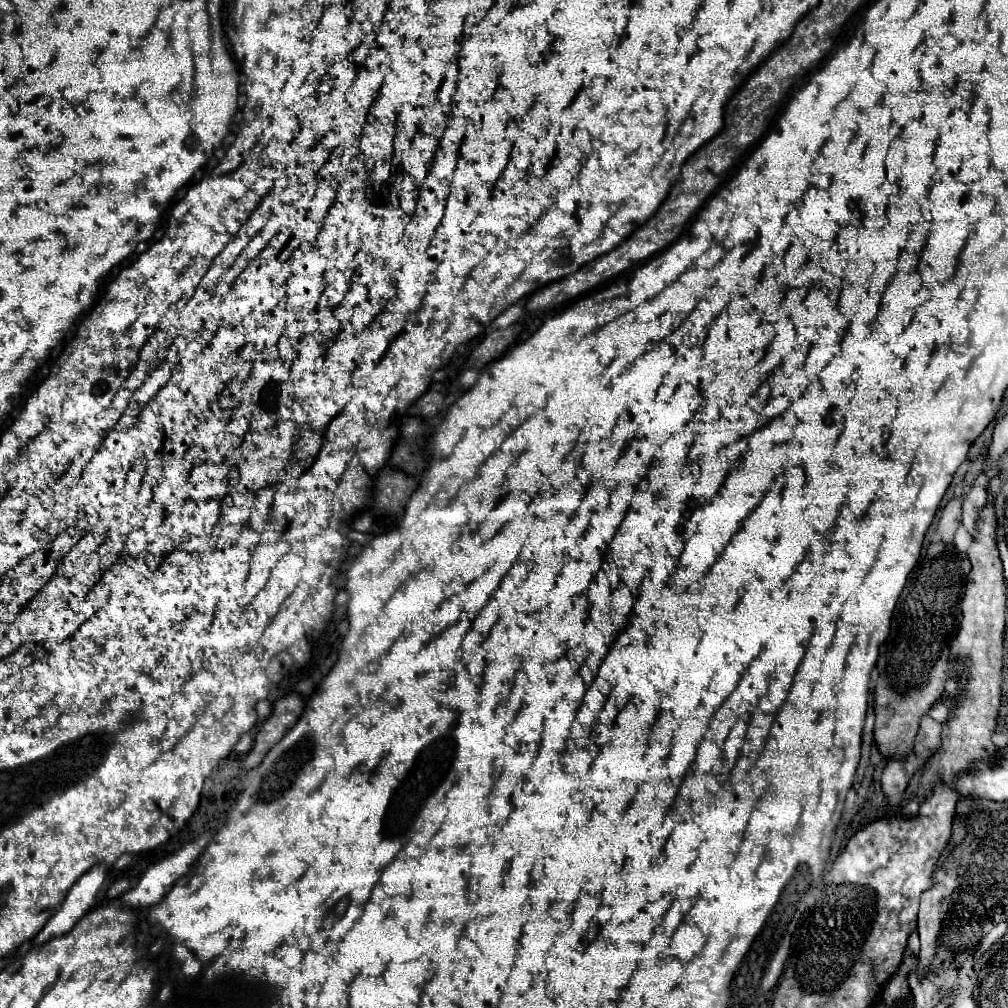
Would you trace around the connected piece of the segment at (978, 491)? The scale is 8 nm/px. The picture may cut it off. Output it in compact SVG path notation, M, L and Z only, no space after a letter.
M972 485L966 493L966 499L964 499L964 517L962 517L962 523L966 525L968 533L974 535L976 531L976 521L978 521L978 515L980 515L980 509L986 505L986 489L980 487L980 485Z

